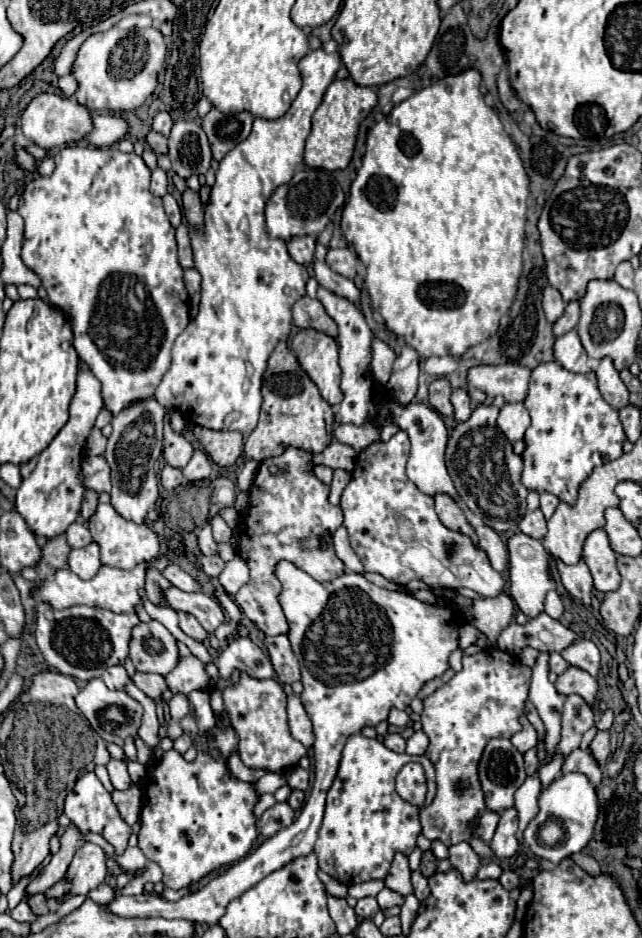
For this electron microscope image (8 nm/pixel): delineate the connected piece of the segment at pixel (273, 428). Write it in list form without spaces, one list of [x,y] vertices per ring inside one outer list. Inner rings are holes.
[[[283,340],[275,346],[273,354],[269,356],[261,394],[263,394],[263,408],[259,424],[243,442],[243,456],[247,460],[261,462],[269,456],[281,454],[287,446],[297,446],[313,454],[329,446],[331,432],[327,420],[331,420],[331,406],[327,404],[327,400],[323,400],[313,380],[307,376],[307,372],[303,372],[293,350]]]

